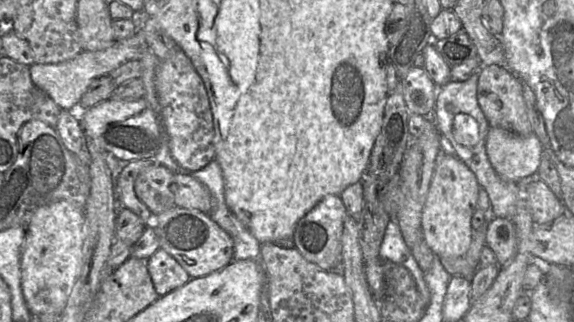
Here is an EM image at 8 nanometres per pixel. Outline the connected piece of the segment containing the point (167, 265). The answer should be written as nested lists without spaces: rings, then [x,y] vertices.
[[[162,248],[148,259],[148,271],[160,297],[182,287],[191,279],[179,262]]]

